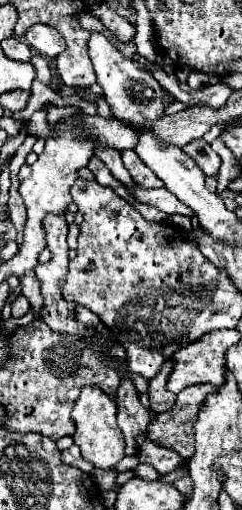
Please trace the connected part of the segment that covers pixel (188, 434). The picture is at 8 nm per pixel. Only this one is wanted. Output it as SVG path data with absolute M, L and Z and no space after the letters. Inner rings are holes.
M195 384L189 388L183 388L177 394L175 406L167 412L157 414L155 422L149 426L149 440L153 440L159 446L179 450L185 458L191 458L193 454L193 422L199 416L201 406L205 404L209 394L217 394L219 388L211 384Z

